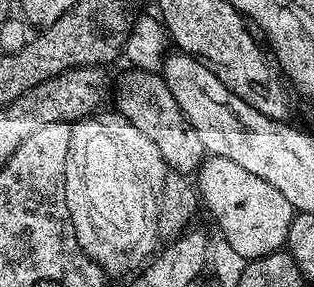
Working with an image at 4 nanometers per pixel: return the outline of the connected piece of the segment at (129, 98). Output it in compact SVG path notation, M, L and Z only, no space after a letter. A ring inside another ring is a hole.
M135 68L129 71L120 78L120 95L116 98L119 117L134 124L138 132L143 132L154 143L154 148L162 152L162 160L169 171L195 175L206 157L206 151L198 132L194 132L194 124L186 120L182 108L178 108L178 100L174 100L159 73Z

